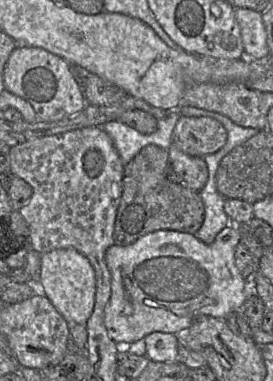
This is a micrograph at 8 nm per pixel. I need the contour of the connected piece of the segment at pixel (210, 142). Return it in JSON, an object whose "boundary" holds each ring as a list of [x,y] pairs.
{"boundary":[[[180,116],[173,130],[173,147],[187,155],[205,157],[219,151],[227,141],[225,127],[206,116]]]}

